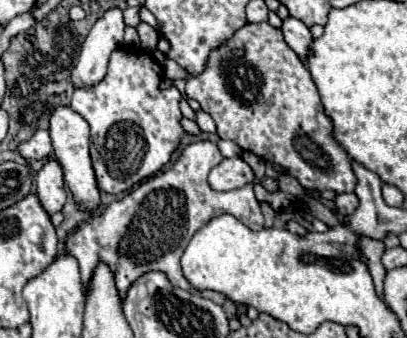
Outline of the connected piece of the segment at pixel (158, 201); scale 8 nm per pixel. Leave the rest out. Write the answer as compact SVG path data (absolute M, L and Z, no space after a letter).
M192 142L182 150L180 158L170 170L150 176L122 200L112 202L102 214L92 216L88 222L80 222L78 230L66 236L66 252L70 252L80 262L82 282L86 284L96 264L104 260L116 276L116 286L122 298L126 296L130 284L140 274L150 270L164 272L178 288L194 290L182 276L180 256L202 224L214 216L232 214L252 230L262 230L264 226L260 204L252 186L230 192L216 192L210 188L208 174L222 160L224 156L214 142Z

